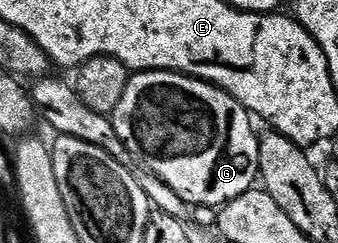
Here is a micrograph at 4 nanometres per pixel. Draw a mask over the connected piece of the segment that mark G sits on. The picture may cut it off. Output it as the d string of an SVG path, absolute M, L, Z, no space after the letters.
M142 71L133 74L126 85L126 93L122 93L122 101L118 101L118 109L110 118L118 137L122 137L122 145L126 145L129 156L133 160L137 159L143 170L152 171L162 181L166 181L166 185L170 185L170 189L174 189L174 193L178 193L178 197L182 197L190 205L196 206L197 203L200 207L219 209L224 204L234 201L234 197L242 197L242 193L253 190L257 182L260 173L258 165L260 140L258 131L252 128L253 116L234 97L230 97L222 88L214 86L213 83L207 83L205 79L196 79L193 75L182 75L178 71Z

